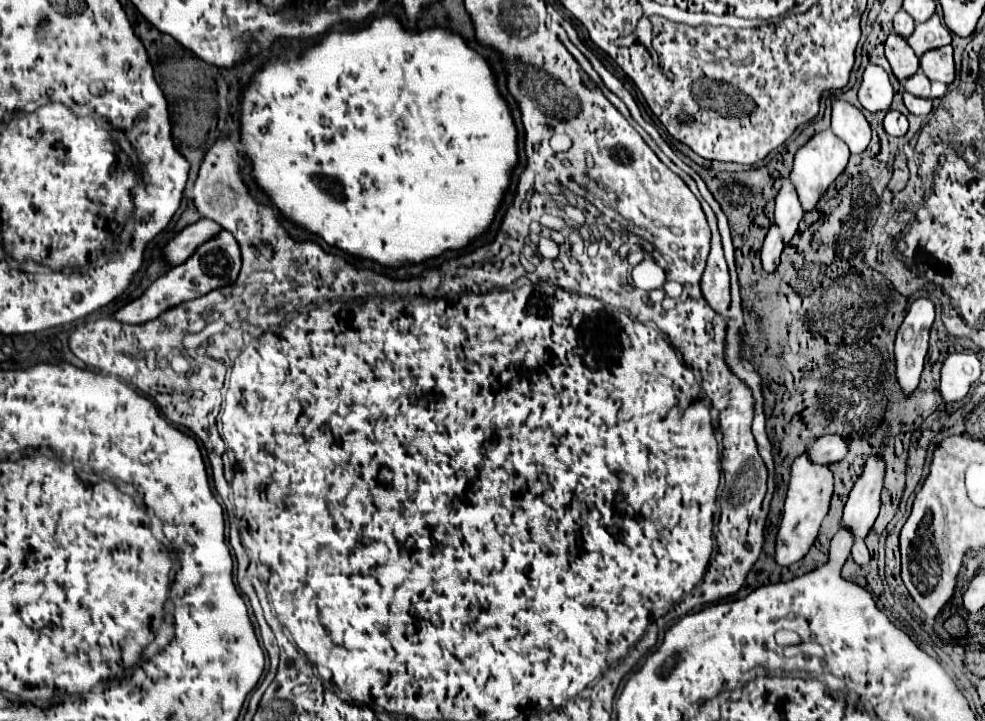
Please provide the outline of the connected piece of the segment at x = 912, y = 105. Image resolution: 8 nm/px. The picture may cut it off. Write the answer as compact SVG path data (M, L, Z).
M903 92L903 100L905 100L905 106L911 114L917 114L917 116L927 116L931 112L931 98L919 98L919 96L913 96L909 92Z

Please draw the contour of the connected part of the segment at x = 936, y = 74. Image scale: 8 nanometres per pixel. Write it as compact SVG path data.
M943 46L937 50L929 50L921 56L921 68L925 76L931 80L939 80L951 84L955 78L955 62L953 62L953 48Z

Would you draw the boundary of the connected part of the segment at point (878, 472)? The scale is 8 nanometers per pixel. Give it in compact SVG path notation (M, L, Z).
M871 454L859 480L855 482L843 510L843 524L851 528L855 538L865 538L879 514L879 494L885 482L885 460L881 454Z

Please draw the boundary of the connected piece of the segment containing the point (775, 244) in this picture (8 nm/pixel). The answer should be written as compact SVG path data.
M771 224L769 234L767 234L767 238L763 242L763 248L761 248L761 260L763 260L765 272L773 272L779 266L779 256L783 252L783 248L785 248L783 234L781 234L777 224Z

